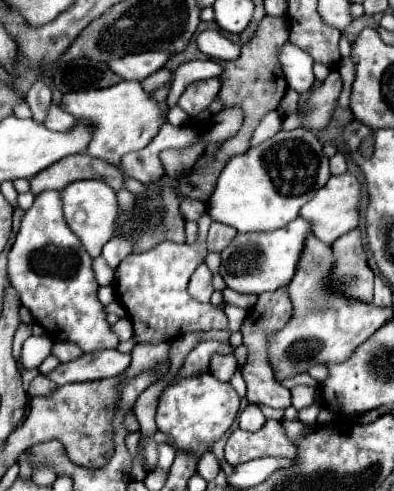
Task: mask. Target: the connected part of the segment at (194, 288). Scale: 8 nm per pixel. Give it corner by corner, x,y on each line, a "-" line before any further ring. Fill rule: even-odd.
201,263
195,273
191,275
191,281
189,281
189,295
201,303
209,301
211,293
213,293
213,285
211,285
211,271
207,269
205,263

